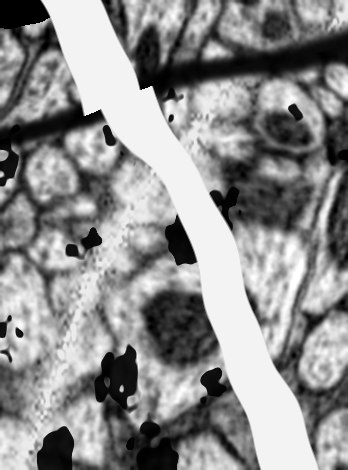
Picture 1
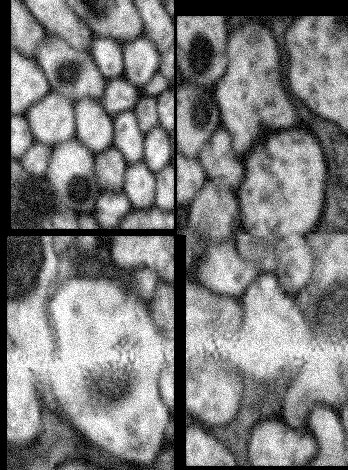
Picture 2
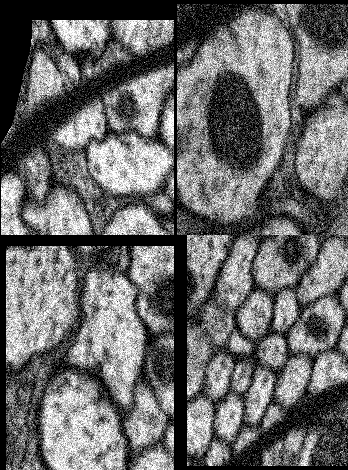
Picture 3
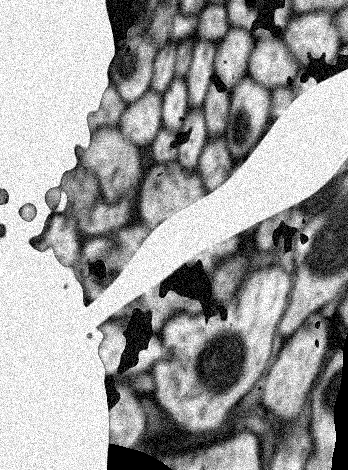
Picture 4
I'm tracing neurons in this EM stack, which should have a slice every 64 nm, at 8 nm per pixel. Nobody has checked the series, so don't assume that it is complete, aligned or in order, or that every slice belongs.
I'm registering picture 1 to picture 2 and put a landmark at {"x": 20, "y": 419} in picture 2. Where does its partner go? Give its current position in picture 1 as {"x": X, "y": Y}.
{"x": 316, "y": 372}

